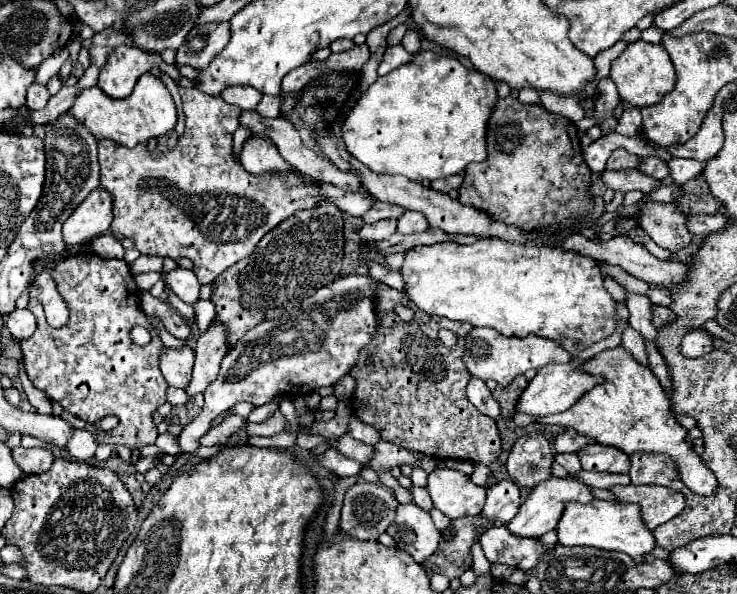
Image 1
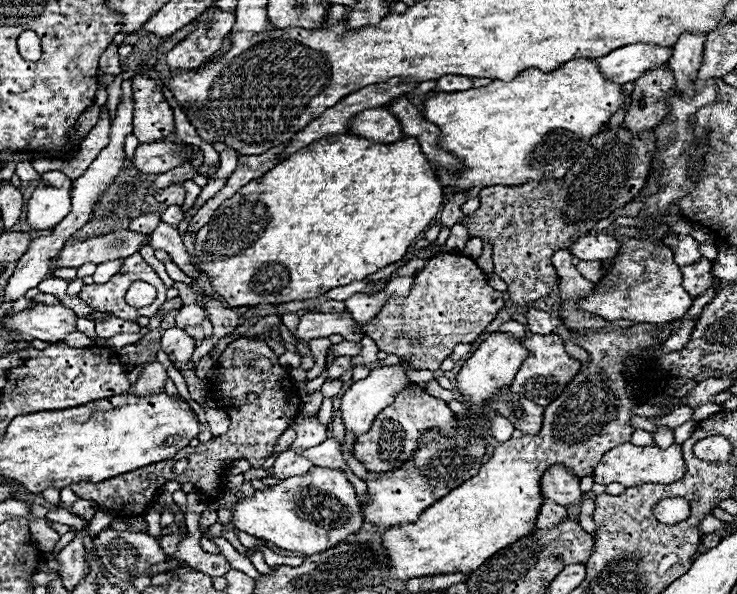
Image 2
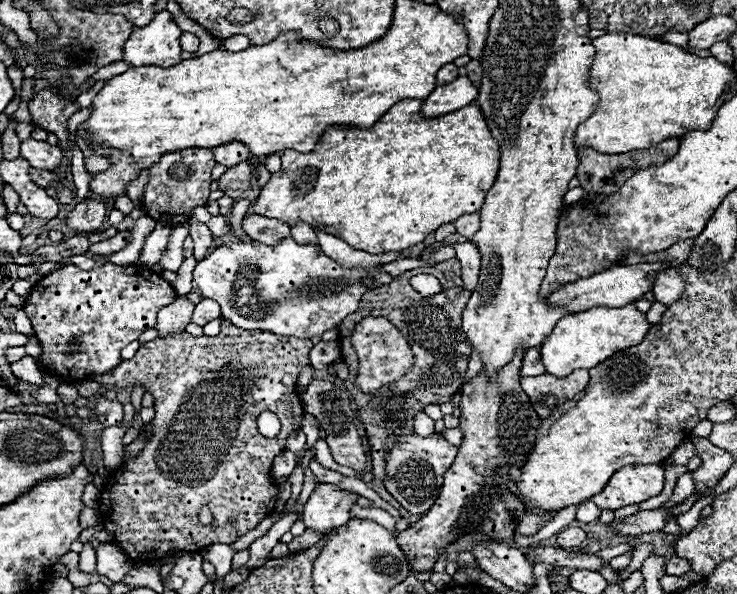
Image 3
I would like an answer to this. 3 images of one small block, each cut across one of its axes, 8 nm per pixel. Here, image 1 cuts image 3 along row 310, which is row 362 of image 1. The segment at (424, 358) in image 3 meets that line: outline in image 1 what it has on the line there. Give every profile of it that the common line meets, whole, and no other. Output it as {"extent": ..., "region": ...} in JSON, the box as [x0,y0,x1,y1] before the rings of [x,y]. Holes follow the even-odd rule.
{"extent":[350,284,500,464],"region":[[[378,284],[374,292],[374,310],[376,310],[376,336],[368,346],[360,350],[360,360],[350,370],[350,376],[356,380],[356,390],[352,394],[354,414],[368,426],[380,432],[384,442],[392,442],[400,448],[428,454],[432,458],[460,458],[480,464],[492,464],[500,456],[500,434],[496,422],[484,414],[480,414],[466,396],[466,384],[472,378],[462,362],[464,338],[472,330],[468,322],[452,322],[448,318],[438,318],[424,314],[422,310],[414,312],[412,322],[404,322],[396,312],[394,306],[404,304],[412,310],[412,302],[406,300],[408,296],[400,290],[394,290],[386,284]],[[438,330],[452,330],[458,336],[458,344],[446,348],[438,340]]]}

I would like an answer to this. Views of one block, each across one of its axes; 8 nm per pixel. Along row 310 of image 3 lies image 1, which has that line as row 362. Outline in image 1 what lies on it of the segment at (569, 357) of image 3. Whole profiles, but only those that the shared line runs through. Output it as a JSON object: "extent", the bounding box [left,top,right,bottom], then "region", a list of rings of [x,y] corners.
{"extent":[536,346,716,496],"region":[[[616,346],[592,356],[588,362],[584,362],[582,370],[592,376],[602,376],[604,382],[584,392],[580,400],[576,400],[576,404],[566,412],[539,417],[536,422],[580,430],[580,434],[588,434],[596,438],[600,444],[616,446],[626,454],[632,452],[668,454],[678,464],[680,476],[692,492],[700,496],[710,496],[716,490],[714,474],[694,454],[692,446],[686,444],[686,430],[672,418],[668,394],[664,392],[664,388],[660,386],[658,378],[652,374],[650,368],[642,366],[624,346]]]}

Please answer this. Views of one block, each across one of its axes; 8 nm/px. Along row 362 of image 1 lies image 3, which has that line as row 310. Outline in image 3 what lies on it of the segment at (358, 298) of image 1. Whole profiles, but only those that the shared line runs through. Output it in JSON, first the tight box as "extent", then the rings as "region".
{"extent":[194,238,392,338],"region":[[[284,238],[278,246],[260,242],[224,244],[196,264],[194,282],[202,296],[220,304],[222,318],[238,328],[312,338],[338,328],[348,314],[358,310],[360,296],[368,290],[360,284],[366,274],[374,274],[380,284],[392,282],[392,276],[380,272],[380,268],[346,270],[316,246],[302,246],[294,238]]]}

